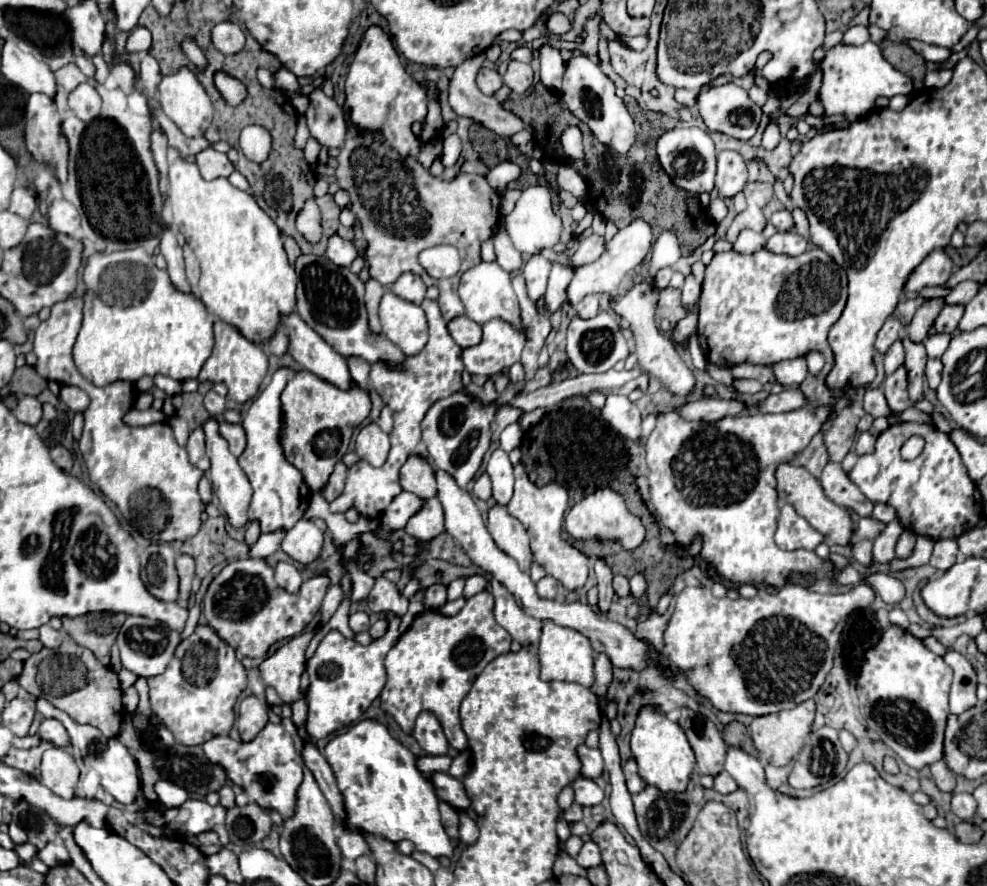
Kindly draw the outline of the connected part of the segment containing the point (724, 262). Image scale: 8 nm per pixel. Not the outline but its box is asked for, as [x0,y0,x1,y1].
[698,248,846,368]

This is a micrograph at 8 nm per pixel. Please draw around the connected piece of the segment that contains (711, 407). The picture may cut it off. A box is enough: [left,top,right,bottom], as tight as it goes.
[680,398,748,422]

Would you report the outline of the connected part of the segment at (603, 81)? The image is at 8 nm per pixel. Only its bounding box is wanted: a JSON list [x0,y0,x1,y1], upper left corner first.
[562,56,634,154]

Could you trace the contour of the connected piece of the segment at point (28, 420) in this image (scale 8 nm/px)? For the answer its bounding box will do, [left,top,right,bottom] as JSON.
[14,396,42,426]

